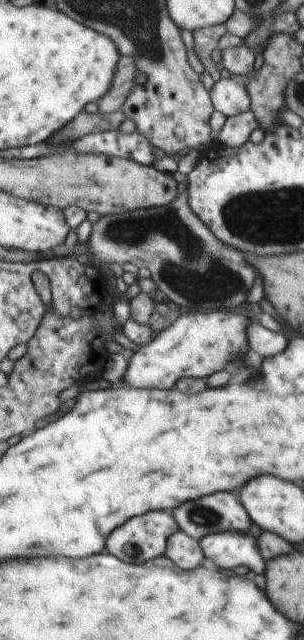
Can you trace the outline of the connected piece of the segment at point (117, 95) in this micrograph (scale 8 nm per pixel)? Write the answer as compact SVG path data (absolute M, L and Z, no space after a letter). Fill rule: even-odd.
M122 56L117 63L117 71L112 87L106 95L98 101L99 112L114 113L121 109L122 104L137 86L136 75L139 69L134 56Z

